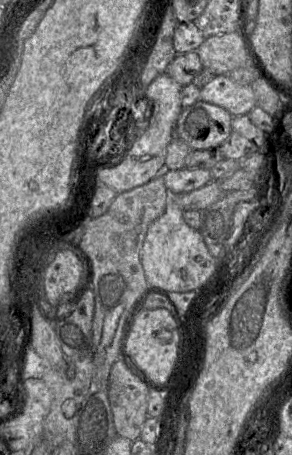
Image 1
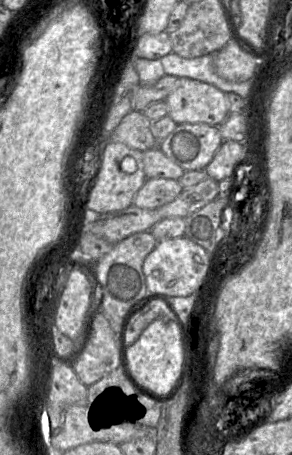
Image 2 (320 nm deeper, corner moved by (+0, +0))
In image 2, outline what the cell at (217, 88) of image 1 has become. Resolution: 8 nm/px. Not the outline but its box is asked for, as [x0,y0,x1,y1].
[165,77,229,125]

